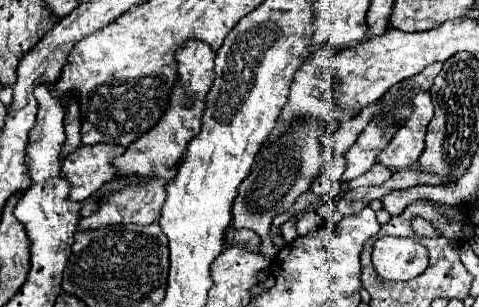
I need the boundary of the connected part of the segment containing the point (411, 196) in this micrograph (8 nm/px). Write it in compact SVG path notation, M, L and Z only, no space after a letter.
M413 186L413 188L407 188L407 190L393 190L387 196L383 196L381 202L383 202L383 208L391 216L395 216L395 214L401 214L407 204L411 204L411 202L415 202L419 198L421 198L421 194L417 192L417 186Z

